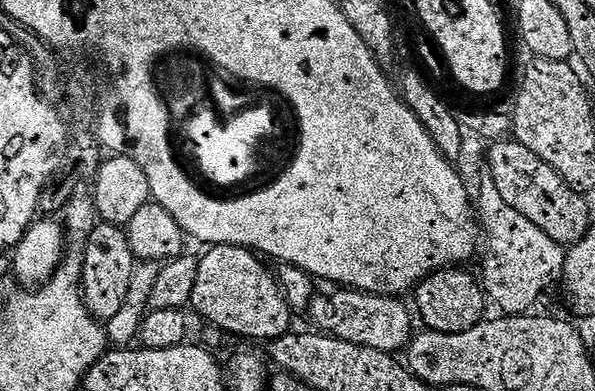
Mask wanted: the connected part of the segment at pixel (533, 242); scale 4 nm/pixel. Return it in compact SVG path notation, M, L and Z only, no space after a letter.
M488 177L480 187L478 199L478 223L482 228L482 255L479 278L487 298L501 307L501 312L519 315L527 312L528 307L544 291L544 286L552 278L559 276L564 269L565 248L554 241L534 221L527 219L518 209L502 201L502 193Z

